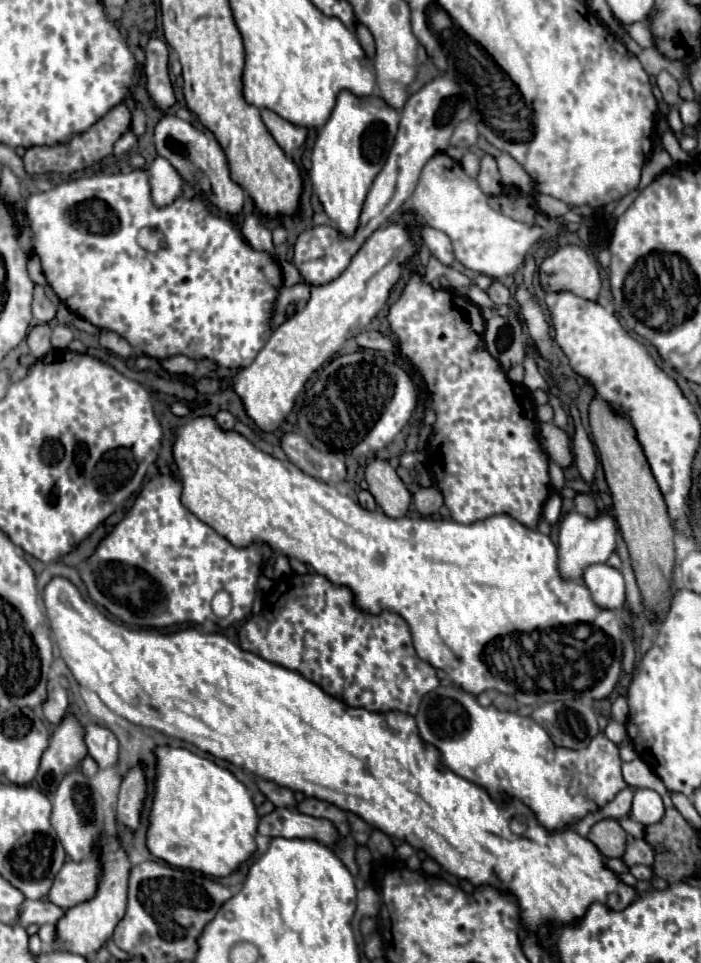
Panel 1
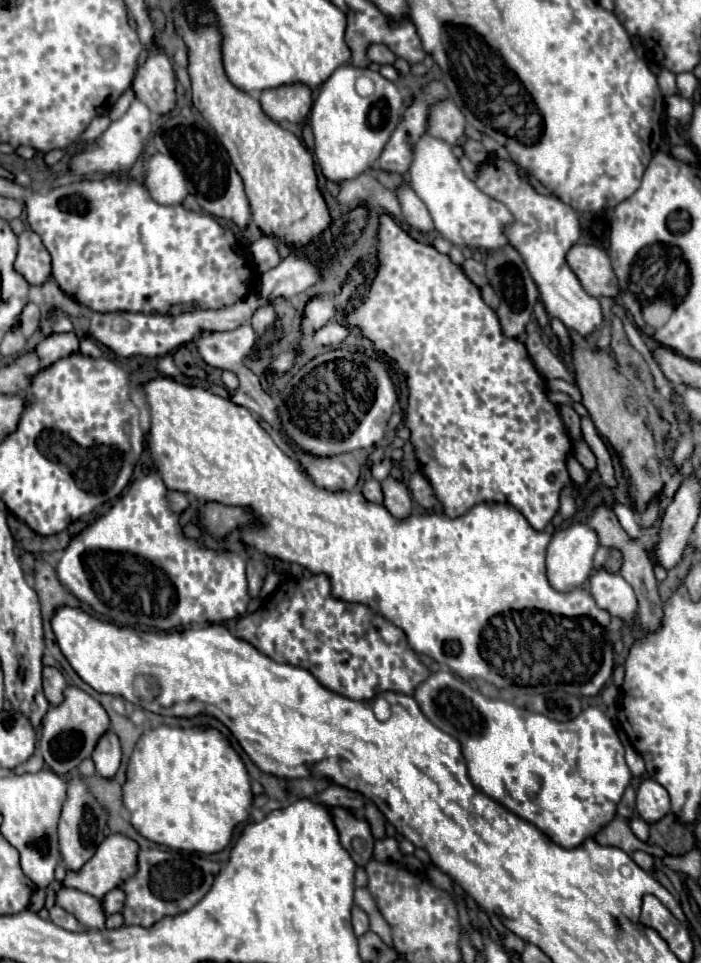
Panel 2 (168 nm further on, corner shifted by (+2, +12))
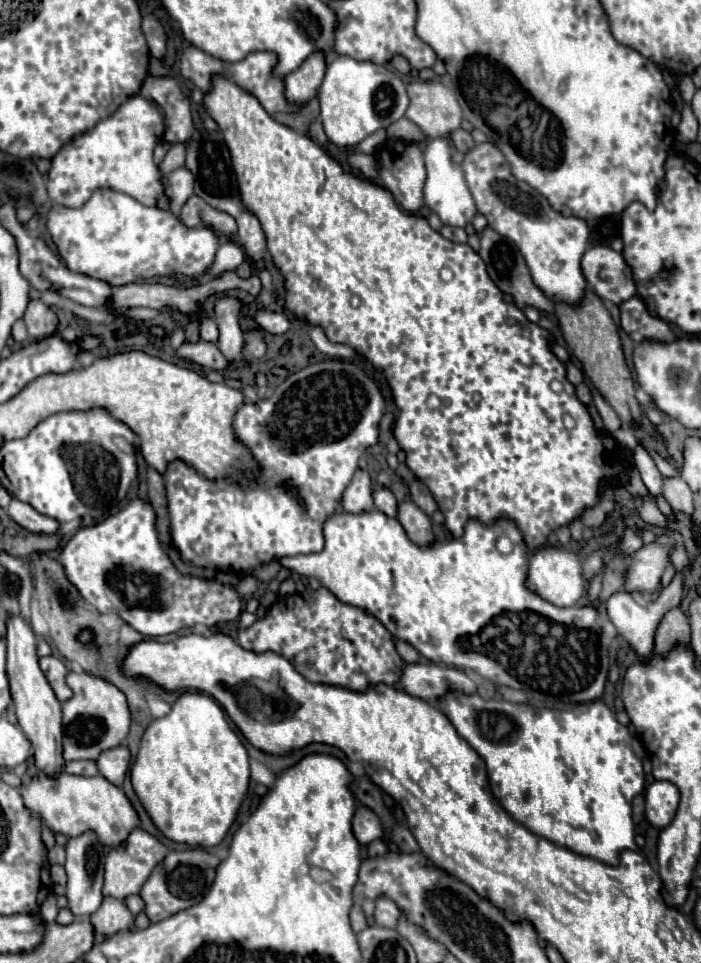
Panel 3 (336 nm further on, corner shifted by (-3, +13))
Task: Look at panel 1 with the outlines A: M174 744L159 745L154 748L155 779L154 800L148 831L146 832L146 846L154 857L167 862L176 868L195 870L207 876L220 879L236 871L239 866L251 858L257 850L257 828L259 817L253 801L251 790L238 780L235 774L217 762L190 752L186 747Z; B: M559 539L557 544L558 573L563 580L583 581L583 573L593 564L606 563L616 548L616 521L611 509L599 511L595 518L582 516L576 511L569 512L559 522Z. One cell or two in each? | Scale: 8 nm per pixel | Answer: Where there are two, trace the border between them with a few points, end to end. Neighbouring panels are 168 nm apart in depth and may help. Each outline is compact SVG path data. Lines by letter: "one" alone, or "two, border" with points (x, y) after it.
A: one
B: one

